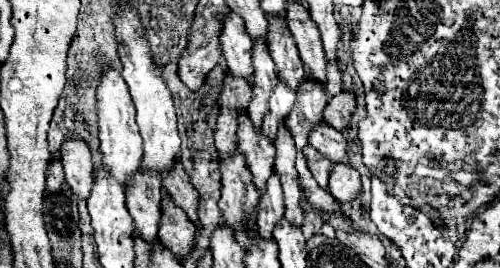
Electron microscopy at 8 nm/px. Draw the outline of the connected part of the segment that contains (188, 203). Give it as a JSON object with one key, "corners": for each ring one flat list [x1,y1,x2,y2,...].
{"corners":[[178,161,178,165,174,165,174,169,170,173,162,175,162,185,168,191,170,199,186,211,186,215,190,217,192,223,196,223,196,227,200,229,200,221,198,221,198,213,196,213,196,205,200,203,200,195,196,193,196,189,190,183,188,173,184,171,182,163]]}

